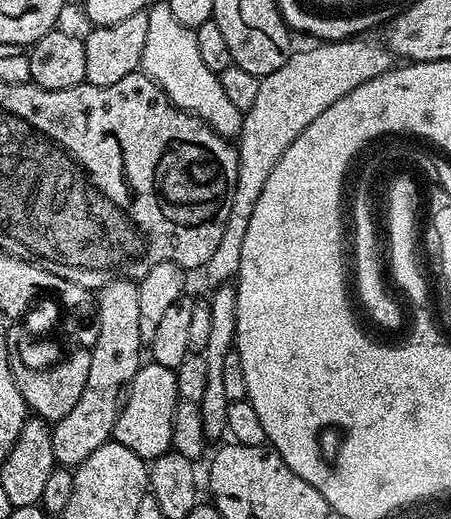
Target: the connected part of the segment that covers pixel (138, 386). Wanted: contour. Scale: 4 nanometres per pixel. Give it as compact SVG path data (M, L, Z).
M145 362L136 370L132 382L126 388L120 412L114 421L112 439L121 443L125 451L145 461L165 455L172 446L172 418L177 402L175 370L166 365Z

